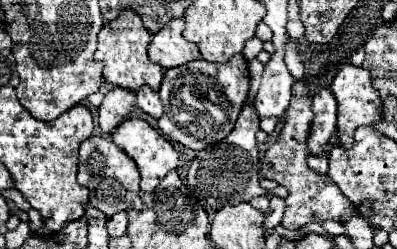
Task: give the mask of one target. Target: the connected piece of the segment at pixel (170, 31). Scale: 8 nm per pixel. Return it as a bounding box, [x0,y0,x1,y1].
[148,19,200,69]

